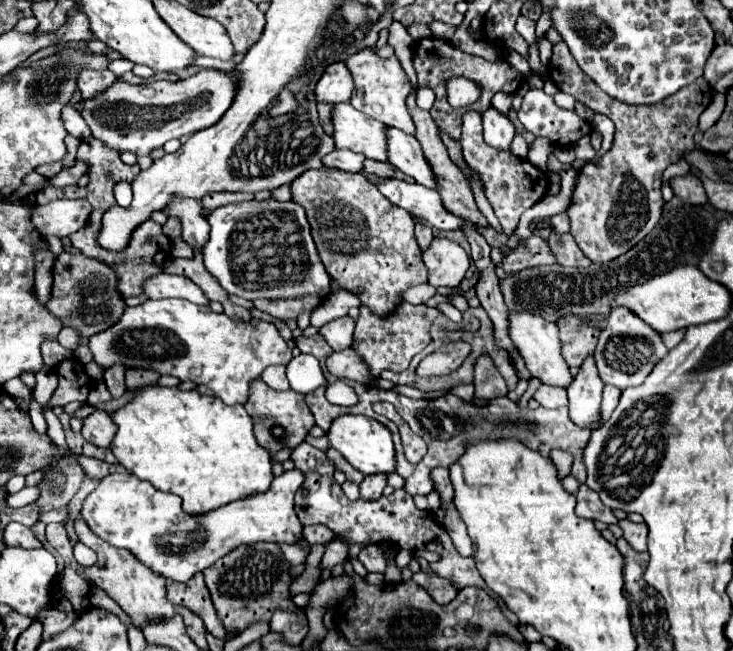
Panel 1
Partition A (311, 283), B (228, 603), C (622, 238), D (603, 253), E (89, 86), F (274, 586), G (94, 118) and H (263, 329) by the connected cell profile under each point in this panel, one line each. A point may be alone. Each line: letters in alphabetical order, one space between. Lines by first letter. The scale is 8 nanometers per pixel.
A
B F
C D
E
G
H

